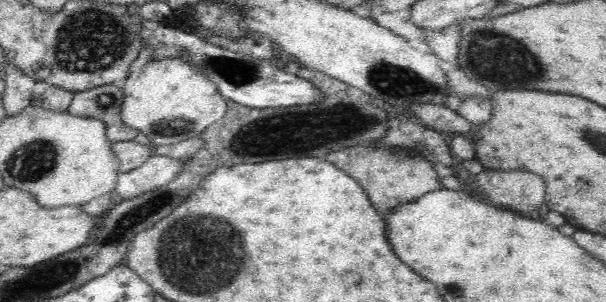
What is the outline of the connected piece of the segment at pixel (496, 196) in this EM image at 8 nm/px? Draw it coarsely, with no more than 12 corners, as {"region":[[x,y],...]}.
{"region":[[484,169],[473,189],[509,210],[545,202],[543,178]]}

